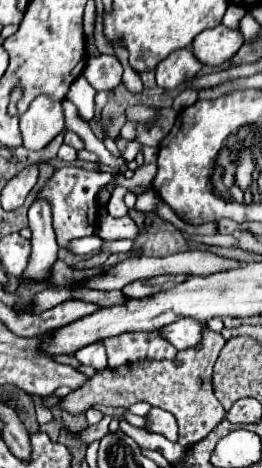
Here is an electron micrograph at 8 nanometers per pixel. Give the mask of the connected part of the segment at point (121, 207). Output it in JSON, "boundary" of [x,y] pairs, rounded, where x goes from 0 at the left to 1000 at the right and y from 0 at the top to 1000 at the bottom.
{"boundary":[[[443,400],[427,410],[427,419],[408,434],[405,442],[416,459],[435,466],[458,466],[477,462],[489,455],[489,444],[473,434],[473,419],[485,410],[504,408],[523,419],[546,410],[553,410],[561,402],[519,402],[508,406],[492,406],[469,400]]]}

